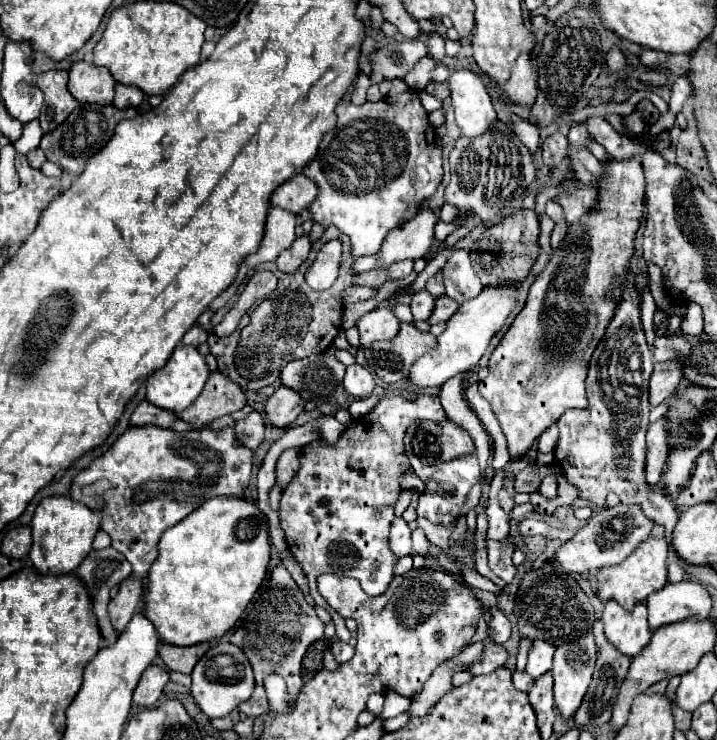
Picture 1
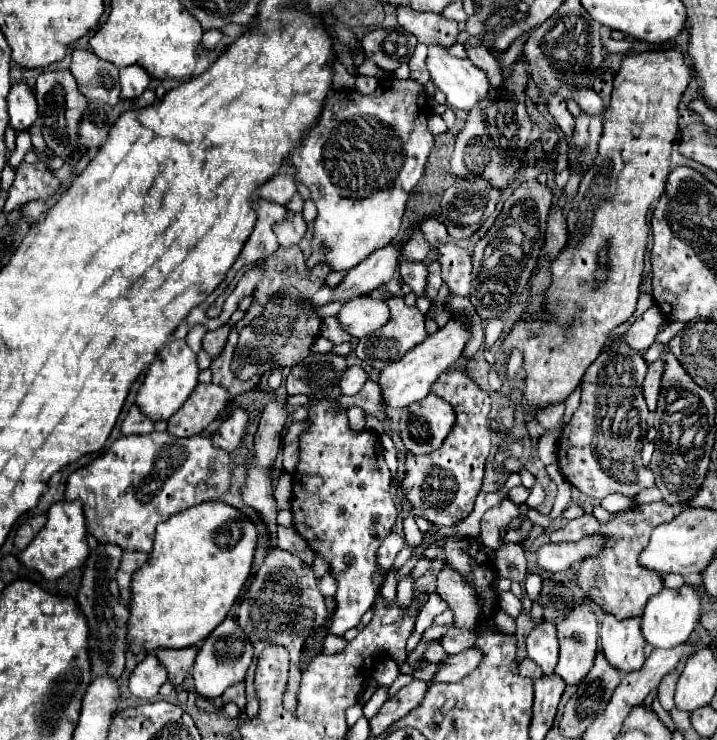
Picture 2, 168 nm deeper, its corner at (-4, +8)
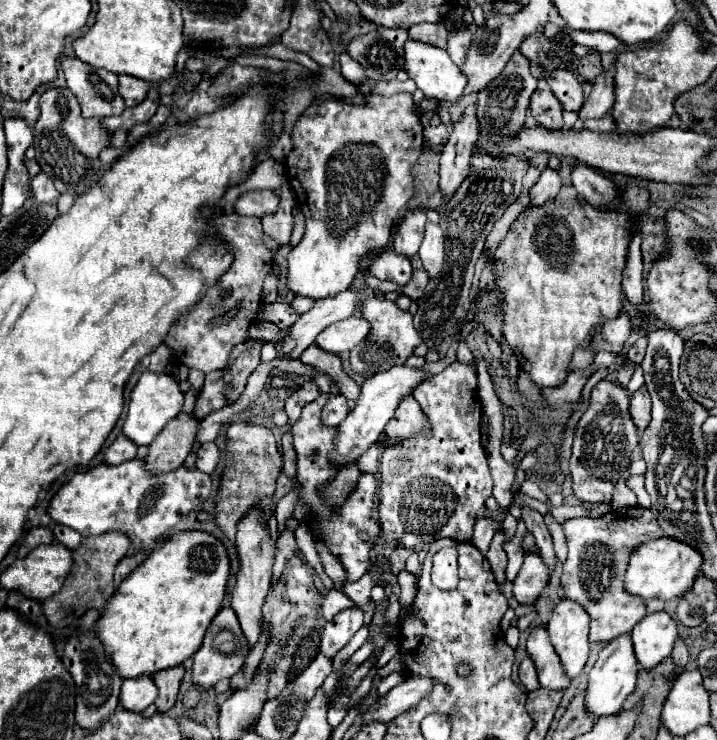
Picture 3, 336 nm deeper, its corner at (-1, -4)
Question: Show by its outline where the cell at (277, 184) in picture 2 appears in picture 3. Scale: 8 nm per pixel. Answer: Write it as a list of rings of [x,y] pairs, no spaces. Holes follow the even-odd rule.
[[[254,190],[246,192],[236,202],[236,212],[242,216],[266,216],[278,210],[280,198],[272,190]]]

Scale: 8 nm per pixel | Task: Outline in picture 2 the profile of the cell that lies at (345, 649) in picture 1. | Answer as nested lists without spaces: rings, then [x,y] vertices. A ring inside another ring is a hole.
[[[327,634],[327,642],[323,642],[323,654],[337,654],[345,648],[347,640],[343,636],[333,636],[333,634]]]

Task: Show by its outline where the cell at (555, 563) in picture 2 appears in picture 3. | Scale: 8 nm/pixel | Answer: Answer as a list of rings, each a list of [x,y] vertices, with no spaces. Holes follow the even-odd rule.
[[[524,554],[524,564],[514,580],[514,596],[520,604],[532,604],[542,590],[546,588],[550,578],[548,566],[542,562],[538,554]]]

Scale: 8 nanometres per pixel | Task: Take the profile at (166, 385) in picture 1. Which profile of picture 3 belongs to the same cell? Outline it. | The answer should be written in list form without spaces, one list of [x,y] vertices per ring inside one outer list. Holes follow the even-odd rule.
[[[144,370],[140,380],[138,380],[138,384],[132,390],[130,406],[128,406],[128,416],[126,416],[126,422],[122,426],[122,432],[132,442],[136,442],[138,446],[150,444],[160,434],[164,424],[168,420],[172,420],[182,410],[182,406],[184,406],[184,394],[180,390],[180,384],[178,384],[176,376],[166,374],[166,372],[158,374],[158,372]]]

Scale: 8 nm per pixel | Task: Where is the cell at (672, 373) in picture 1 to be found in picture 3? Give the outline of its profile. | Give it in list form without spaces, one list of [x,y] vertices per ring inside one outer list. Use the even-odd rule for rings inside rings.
[[[640,386],[632,394],[632,400],[630,400],[630,416],[636,422],[636,426],[638,426],[640,432],[648,426],[648,422],[650,422],[650,394],[648,394],[648,388],[646,386]]]

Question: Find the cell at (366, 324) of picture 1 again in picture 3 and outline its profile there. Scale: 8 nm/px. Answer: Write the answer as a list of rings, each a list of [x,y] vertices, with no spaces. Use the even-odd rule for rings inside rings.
[[[352,316],[342,322],[336,322],[328,326],[320,336],[316,336],[316,344],[328,352],[350,352],[354,346],[358,346],[366,336],[370,334],[370,324],[362,316]]]

